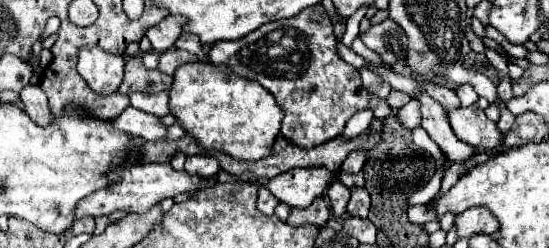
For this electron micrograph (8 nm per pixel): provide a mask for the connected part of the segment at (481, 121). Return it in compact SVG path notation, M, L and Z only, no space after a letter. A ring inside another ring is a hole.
M476 104L470 108L458 108L448 112L450 118L450 126L454 130L454 134L474 146L474 148L488 148L488 150L498 150L504 146L504 136L498 130L496 122L490 120L484 114L484 110L480 110Z

